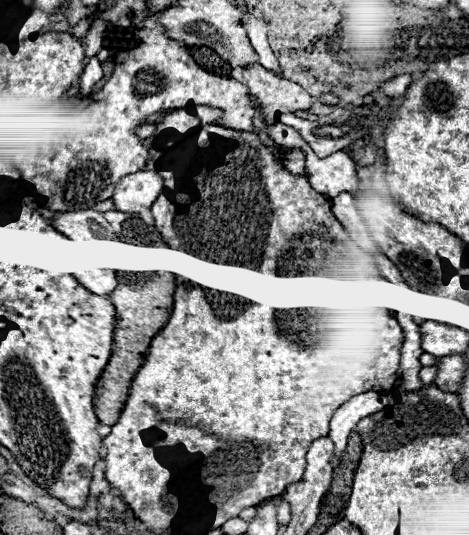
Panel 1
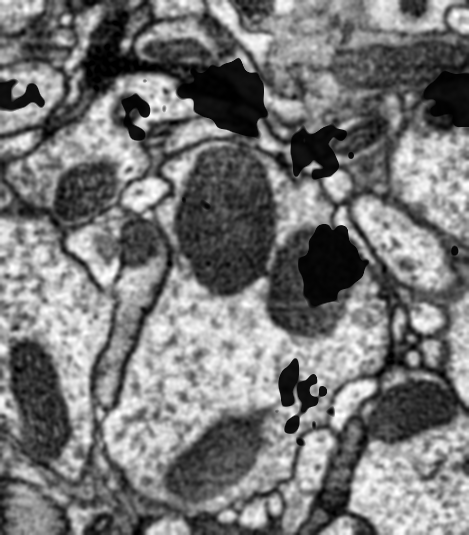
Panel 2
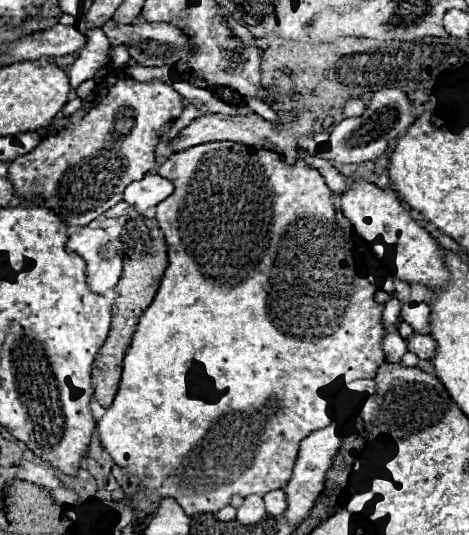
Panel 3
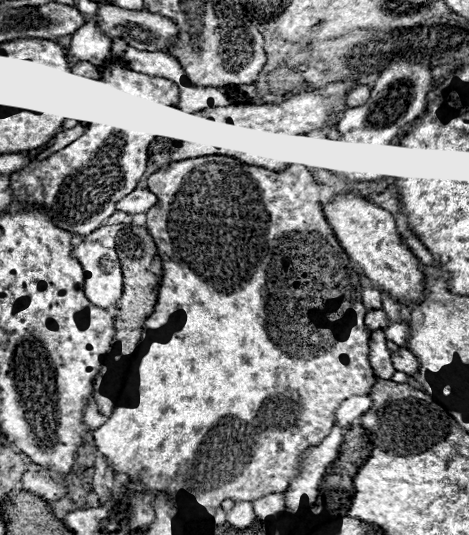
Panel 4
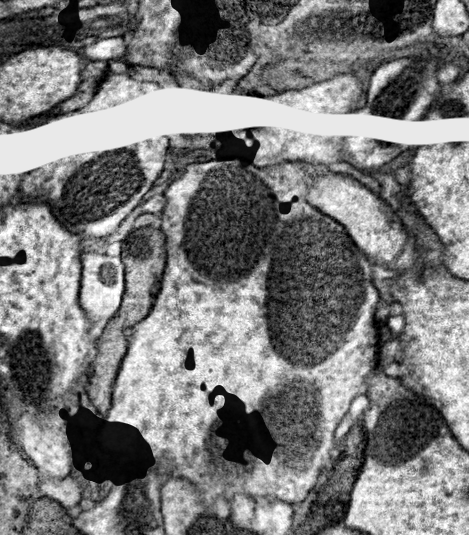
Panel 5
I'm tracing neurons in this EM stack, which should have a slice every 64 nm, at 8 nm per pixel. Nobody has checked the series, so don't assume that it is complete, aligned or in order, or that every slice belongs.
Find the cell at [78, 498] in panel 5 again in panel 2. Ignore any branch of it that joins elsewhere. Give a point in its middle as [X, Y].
[23, 472]

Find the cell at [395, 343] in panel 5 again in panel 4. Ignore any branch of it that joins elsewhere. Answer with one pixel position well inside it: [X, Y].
[405, 361]

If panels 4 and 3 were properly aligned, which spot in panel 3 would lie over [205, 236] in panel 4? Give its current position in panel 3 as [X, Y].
[216, 224]

